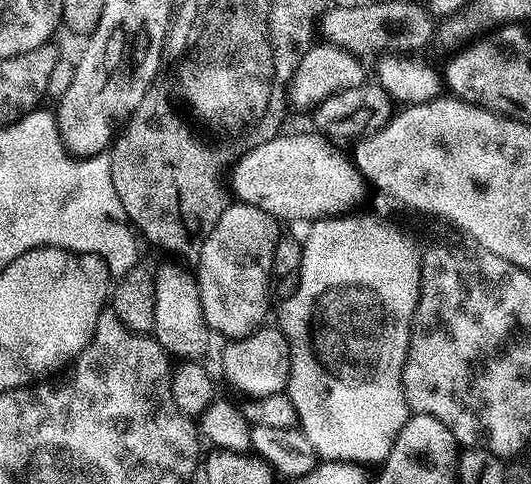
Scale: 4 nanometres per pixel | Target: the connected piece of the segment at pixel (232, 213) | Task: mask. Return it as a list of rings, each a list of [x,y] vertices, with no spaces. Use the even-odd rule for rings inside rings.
[[[236,201],[221,212],[221,220],[213,224],[213,232],[209,232],[197,255],[201,308],[208,328],[223,340],[249,336],[268,321],[267,305],[273,299],[274,246],[281,239],[279,226],[269,212]]]

